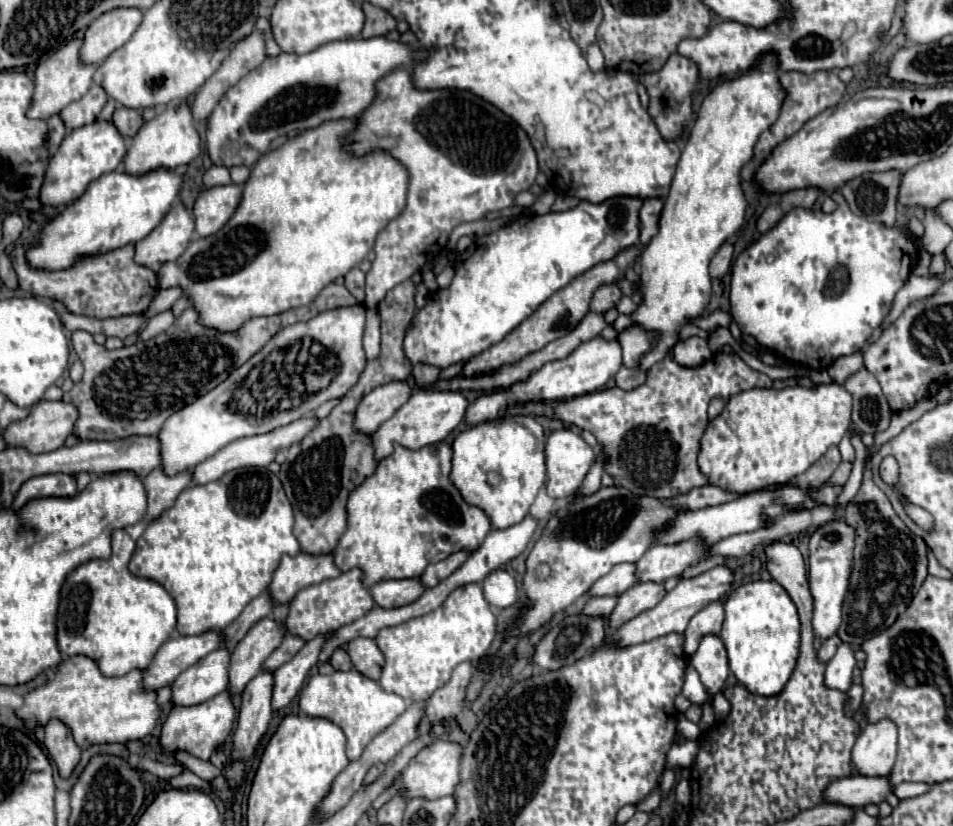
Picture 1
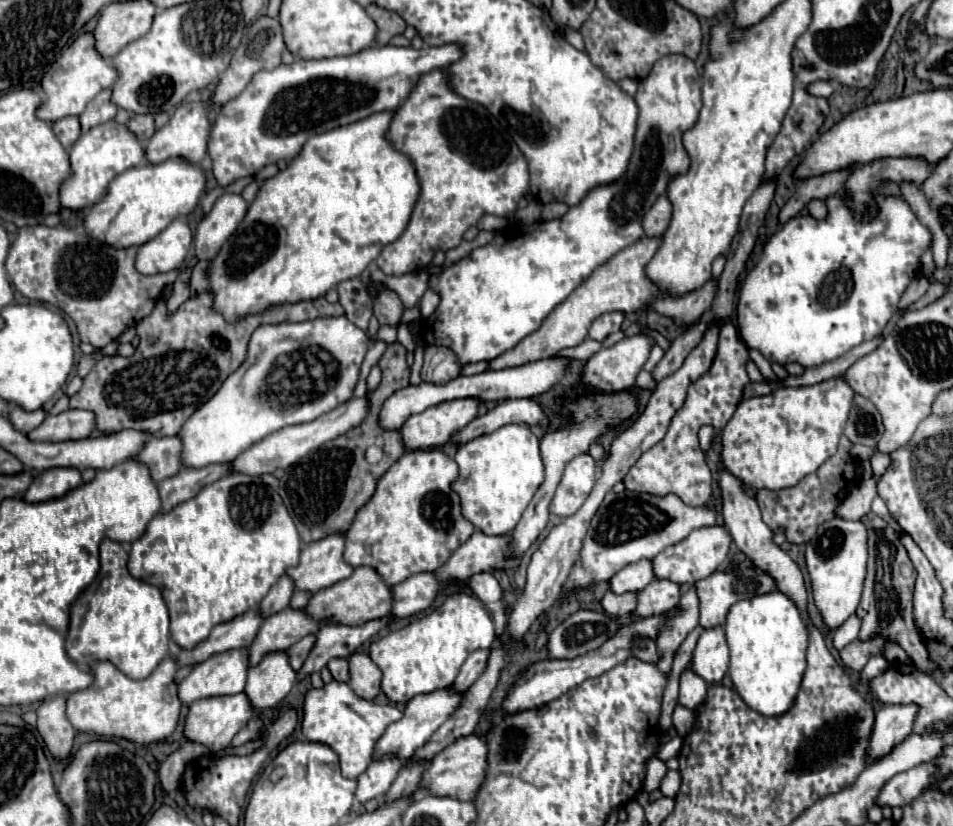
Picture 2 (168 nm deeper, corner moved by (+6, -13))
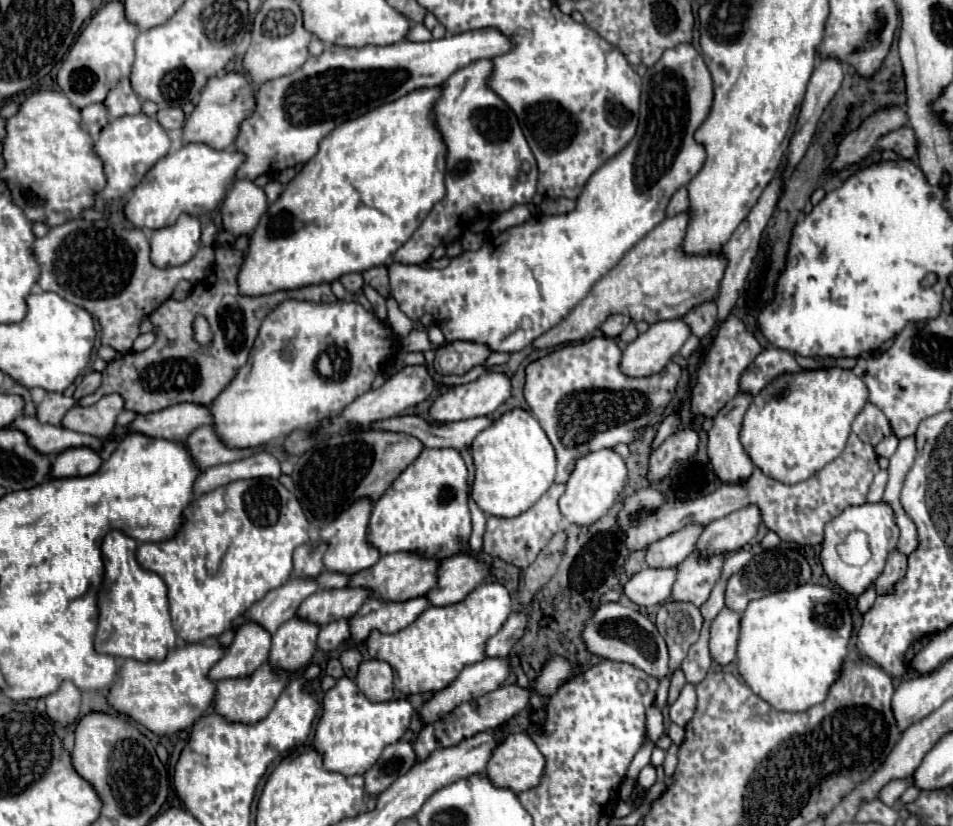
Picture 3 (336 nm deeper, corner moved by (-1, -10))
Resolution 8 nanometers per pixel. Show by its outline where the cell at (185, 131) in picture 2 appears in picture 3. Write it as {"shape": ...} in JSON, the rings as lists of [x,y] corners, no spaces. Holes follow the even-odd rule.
{"shape":[[[229,72],[223,78],[211,78],[207,86],[201,92],[201,98],[195,106],[195,110],[185,118],[183,124],[183,144],[191,142],[207,142],[207,146],[215,146],[215,150],[225,150],[233,146],[233,140],[237,136],[239,122],[251,114],[251,98],[247,98],[247,92],[251,84],[243,74]]]}

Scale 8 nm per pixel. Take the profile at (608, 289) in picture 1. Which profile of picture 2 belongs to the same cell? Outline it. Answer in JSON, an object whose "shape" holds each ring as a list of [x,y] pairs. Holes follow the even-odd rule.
{"shape":[[[604,313],[604,315],[600,315],[600,317],[592,323],[588,337],[602,343],[610,333],[620,331],[622,321],[624,321],[624,315],[622,315],[622,313]]]}

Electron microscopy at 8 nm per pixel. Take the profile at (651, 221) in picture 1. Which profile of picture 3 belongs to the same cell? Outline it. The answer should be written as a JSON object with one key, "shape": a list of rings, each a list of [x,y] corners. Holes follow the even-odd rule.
{"shape":[[[683,186],[683,188],[679,188],[679,190],[673,194],[673,198],[671,198],[669,206],[667,206],[667,216],[671,218],[671,216],[683,214],[683,212],[687,212],[687,210],[689,210],[689,196],[687,196],[687,188]]]}

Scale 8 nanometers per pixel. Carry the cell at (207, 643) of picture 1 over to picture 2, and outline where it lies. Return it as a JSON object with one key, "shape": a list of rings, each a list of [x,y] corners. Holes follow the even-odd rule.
{"shape":[[[250,609],[226,623],[218,623],[206,641],[202,641],[192,651],[182,651],[178,655],[178,661],[180,665],[200,663],[200,661],[206,661],[212,653],[250,647],[262,623],[264,623],[264,617],[260,615],[258,609]]]}

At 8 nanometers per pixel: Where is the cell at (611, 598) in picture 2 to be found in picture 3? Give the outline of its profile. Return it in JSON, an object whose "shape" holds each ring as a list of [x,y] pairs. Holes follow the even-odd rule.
{"shape":[[[643,568],[635,578],[629,578],[627,586],[623,586],[623,594],[637,606],[649,608],[667,602],[671,594],[671,586],[675,580],[675,568],[655,570]]]}

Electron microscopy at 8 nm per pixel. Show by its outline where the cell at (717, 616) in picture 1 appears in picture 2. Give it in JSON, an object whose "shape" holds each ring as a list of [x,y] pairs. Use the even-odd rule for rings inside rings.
{"shape":[[[746,567],[746,569],[736,569],[736,571],[714,571],[706,579],[700,579],[693,584],[700,599],[700,625],[704,629],[724,625],[728,609],[742,601],[742,599],[752,599],[756,595],[764,595],[776,589],[776,581],[770,573],[760,571],[756,567]]]}

